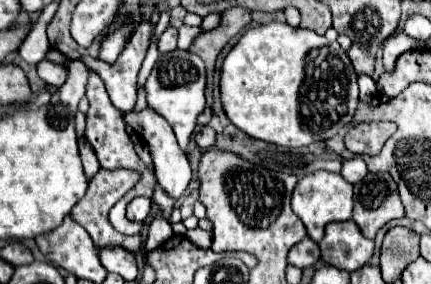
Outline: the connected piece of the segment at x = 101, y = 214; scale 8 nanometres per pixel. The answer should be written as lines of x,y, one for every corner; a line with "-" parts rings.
101,168
101,170
91,178
87,194
85,194
85,196
81,198
81,202
77,202
75,208
71,210
71,218
73,218
77,224
81,224
81,226
89,232
89,236
93,238
93,242
95,242
95,246
97,246
99,250
101,250
101,248
121,246
121,248
125,248
125,250
129,250
129,252
137,252
137,250
141,248
141,244
143,244
141,234
137,234
137,236
119,234
119,232
111,226
111,222
109,222
109,218
107,218
111,206
115,206
115,202
121,200
121,196
125,194
125,190
133,188
137,180
139,180
139,174
133,172
133,170
123,170
123,168
119,168
119,170
103,170
103,168

